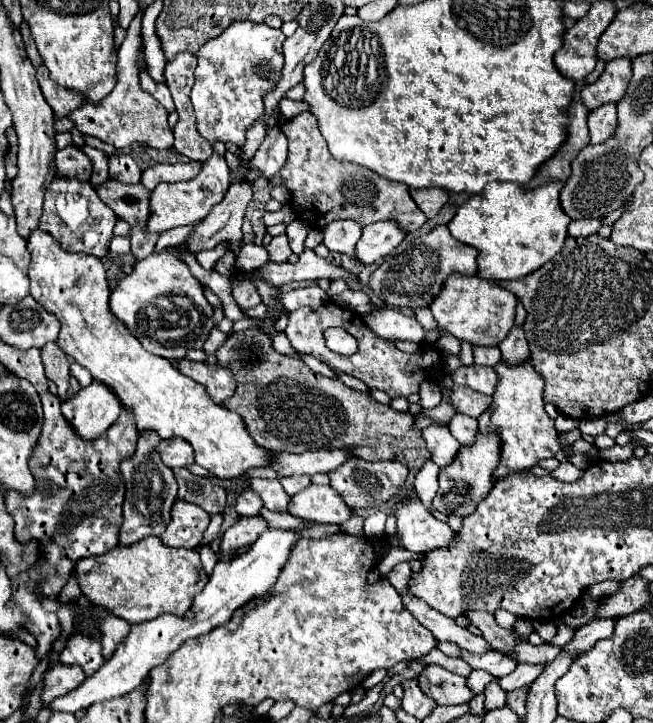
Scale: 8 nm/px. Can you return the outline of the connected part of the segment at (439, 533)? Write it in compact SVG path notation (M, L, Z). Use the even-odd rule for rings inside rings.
M409 491L409 497L415 501L411 501L409 507L399 511L399 543L403 543L405 547L413 547L413 553L429 553L429 549L441 549L449 545L455 539L455 531L447 523L435 519L423 507L415 491Z

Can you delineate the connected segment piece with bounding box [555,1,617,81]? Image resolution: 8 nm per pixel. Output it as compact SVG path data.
M597 1L585 17L577 19L577 23L563 33L563 47L555 53L555 65L565 77L581 81L593 71L597 63L597 41L613 21L615 13L613 1Z

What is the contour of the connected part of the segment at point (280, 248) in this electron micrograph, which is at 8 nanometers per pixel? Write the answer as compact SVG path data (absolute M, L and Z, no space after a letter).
M279 235L279 237L273 237L269 245L265 245L267 253L269 253L269 261L275 261L275 263L283 263L289 259L289 255L293 253L291 247L289 247L289 241L287 241L287 235Z

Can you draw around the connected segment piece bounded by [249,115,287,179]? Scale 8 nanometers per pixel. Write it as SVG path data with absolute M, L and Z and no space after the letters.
M281 115L279 125L267 129L265 141L261 143L261 147L257 149L255 157L249 163L251 169L261 171L261 175L267 179L277 175L281 171L281 167L285 165L285 159L287 159L287 139L281 131L283 123L285 123L285 117Z

